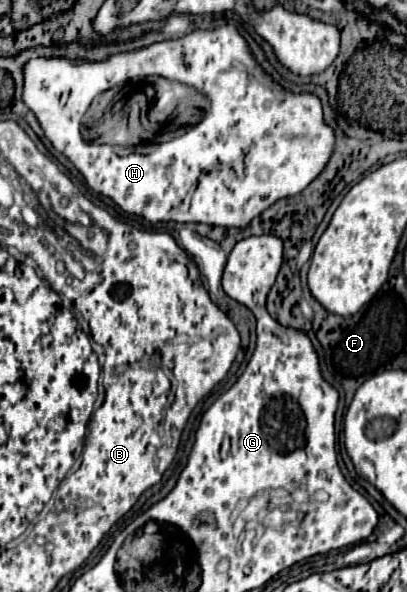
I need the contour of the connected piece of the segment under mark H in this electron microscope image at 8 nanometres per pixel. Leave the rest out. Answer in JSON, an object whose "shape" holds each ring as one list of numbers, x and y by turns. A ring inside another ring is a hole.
{"shape":[[223,25,209,31,193,31,179,41,153,43,151,47,125,55,115,55,101,63,39,57,25,65,23,75,23,101,37,115,45,137,53,143,53,147,77,167,77,171,85,177,87,185,93,191,111,197,123,211,141,215,151,223,177,221,247,227,253,217,271,207,275,201,303,191,325,169,333,153,333,129,327,127,323,121,321,101,311,93,291,95,269,75,263,73,251,57,249,45,237,33,235,25],[149,75,159,75,199,89,209,97,210,111,185,135,167,143,121,147,83,141,80,131,82,119,91,101,99,93,113,89,119,83,139,81]]}

